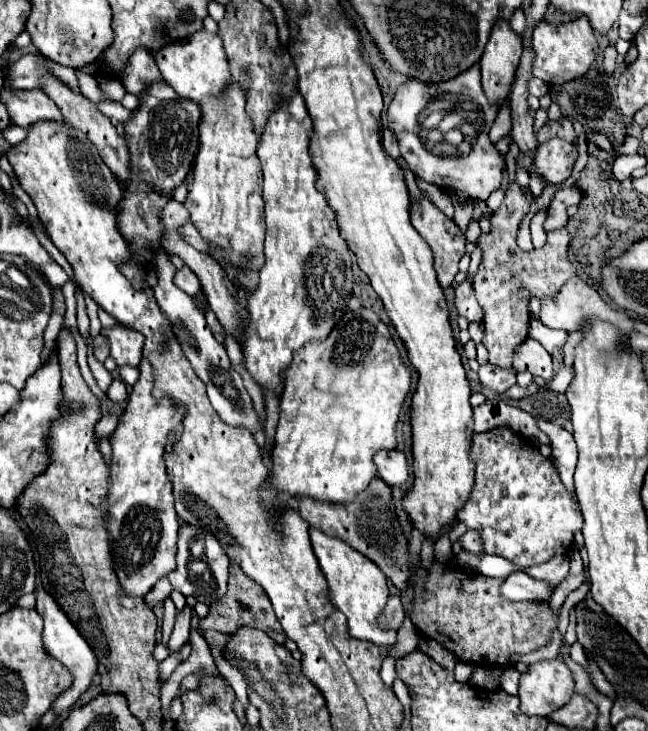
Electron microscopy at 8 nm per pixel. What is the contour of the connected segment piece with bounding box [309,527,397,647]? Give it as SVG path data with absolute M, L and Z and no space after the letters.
M311 527L309 531L311 531L313 551L315 551L319 565L325 573L325 579L329 583L329 597L331 597L333 605L341 613L345 613L347 623L349 623L349 633L357 639L367 639L377 645L385 645L385 647L395 645L397 633L385 631L377 625L377 617L389 599L389 587L387 587L387 579L385 579L383 571L373 561L365 559L365 555L361 555L359 551L349 547L345 541L331 539L323 531L317 531L315 527Z

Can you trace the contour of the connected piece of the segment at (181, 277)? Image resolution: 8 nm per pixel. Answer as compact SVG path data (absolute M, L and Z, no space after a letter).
M183 267L181 271L177 269L177 275L173 277L173 283L177 283L177 287L181 287L191 297L201 293L201 283L197 281L197 275L193 275L193 271L189 267Z

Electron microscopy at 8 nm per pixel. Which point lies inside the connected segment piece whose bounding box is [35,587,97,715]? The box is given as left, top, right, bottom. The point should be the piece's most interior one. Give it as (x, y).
(62, 641)

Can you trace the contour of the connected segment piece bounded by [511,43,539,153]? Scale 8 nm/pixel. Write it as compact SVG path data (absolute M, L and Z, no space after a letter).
M523 43L523 55L521 55L521 63L513 81L513 89L511 89L511 121L513 121L513 129L511 135L515 139L515 143L519 145L521 151L537 151L537 139L533 133L533 117L529 113L529 105L527 105L527 83L533 77L531 67L533 67L533 59L535 59L535 51L531 47L531 43Z

